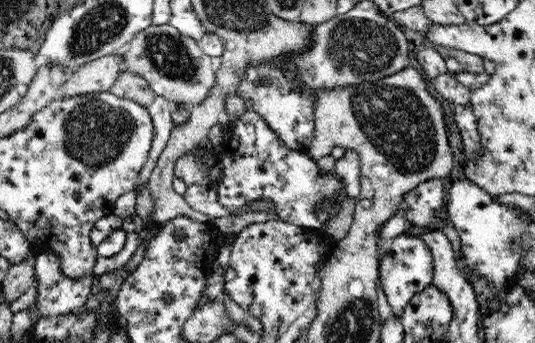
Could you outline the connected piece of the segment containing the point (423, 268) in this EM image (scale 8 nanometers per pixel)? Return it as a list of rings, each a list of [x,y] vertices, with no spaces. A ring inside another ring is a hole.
[[[402,233],[392,239],[384,257],[379,262],[379,280],[391,306],[393,314],[401,316],[404,306],[420,290],[432,285],[435,263],[428,245],[421,239],[409,233]]]

